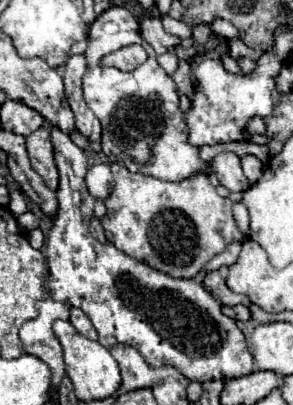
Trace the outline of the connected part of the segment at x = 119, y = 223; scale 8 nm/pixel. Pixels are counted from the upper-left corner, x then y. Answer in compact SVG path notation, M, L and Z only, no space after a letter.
M112 164L112 174L116 184L110 198L104 202L108 212L100 222L104 226L108 242L124 254L128 254L130 258L136 258L172 278L194 278L208 264L208 260L224 252L228 244L246 240L232 216L232 202L228 198L220 198L214 186L210 186L208 176L202 172L188 176L180 182L166 182L138 172L132 174L122 164Z

